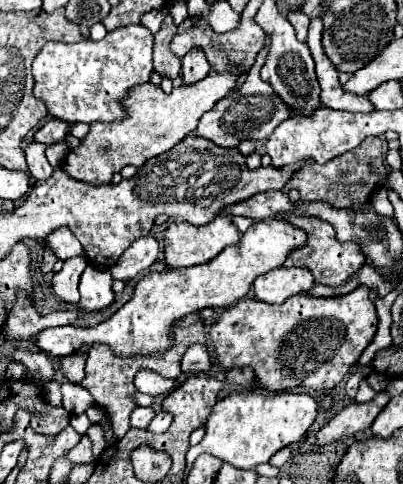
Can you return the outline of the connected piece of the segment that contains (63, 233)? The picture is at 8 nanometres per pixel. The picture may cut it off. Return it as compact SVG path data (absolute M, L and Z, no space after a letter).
M56 229L52 231L46 239L44 239L44 245L48 249L54 251L54 255L58 259L70 259L70 257L84 257L84 247L82 243L70 233L70 229Z

